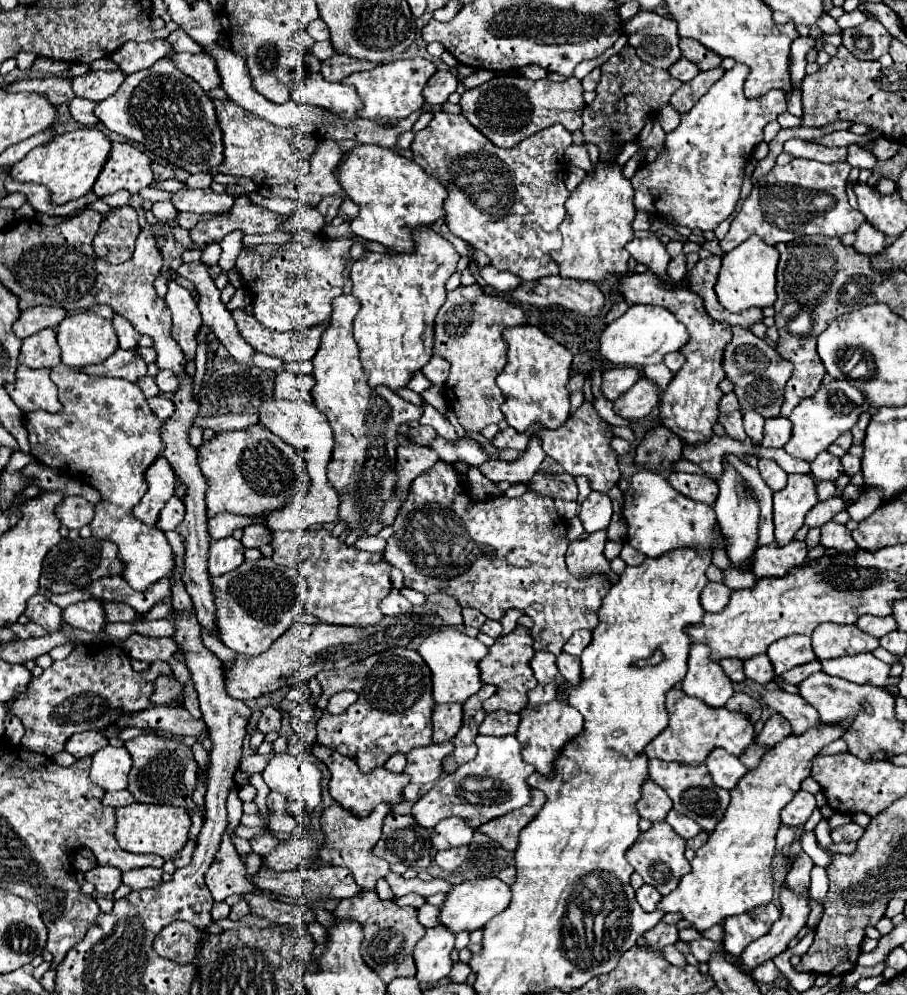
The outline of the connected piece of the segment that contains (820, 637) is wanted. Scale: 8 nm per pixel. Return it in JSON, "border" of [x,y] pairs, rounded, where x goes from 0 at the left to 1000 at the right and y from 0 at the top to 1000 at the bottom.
{"border":[[[905,626],[899,630],[894,642],[896,642],[896,654],[901,662],[945,658],[969,650],[969,642],[949,636],[943,628]]]}

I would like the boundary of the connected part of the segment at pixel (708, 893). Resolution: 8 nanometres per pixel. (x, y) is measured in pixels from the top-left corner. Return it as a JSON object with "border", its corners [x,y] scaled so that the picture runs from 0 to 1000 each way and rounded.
{"border":[[[936,725],[923,729],[905,727],[905,735],[892,735],[881,741],[870,739],[865,745],[843,755],[837,769],[824,775],[804,795],[806,807],[779,847],[766,855],[762,877],[751,881],[746,893],[733,899],[724,908],[724,914],[749,918],[762,932],[777,936],[804,920],[817,920],[848,908],[852,902],[850,863],[854,859],[854,837],[861,829],[859,815],[881,795],[883,785],[892,781],[894,763],[905,751],[925,743],[934,729]]]}

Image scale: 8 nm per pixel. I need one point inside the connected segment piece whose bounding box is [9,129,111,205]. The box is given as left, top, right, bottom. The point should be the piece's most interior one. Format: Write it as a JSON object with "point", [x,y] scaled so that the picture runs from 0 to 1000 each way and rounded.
{"point":[75,166]}

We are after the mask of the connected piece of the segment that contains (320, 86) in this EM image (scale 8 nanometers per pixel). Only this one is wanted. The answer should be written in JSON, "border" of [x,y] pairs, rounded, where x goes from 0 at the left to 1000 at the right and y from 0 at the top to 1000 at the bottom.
{"border":[[[338,73],[338,77],[323,87],[323,99],[327,104],[341,104],[350,108],[363,108],[372,114],[394,120],[391,112],[398,110],[398,102],[389,87],[378,83],[363,83],[352,73]]]}

